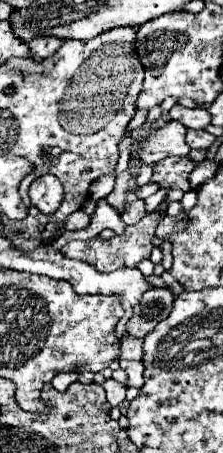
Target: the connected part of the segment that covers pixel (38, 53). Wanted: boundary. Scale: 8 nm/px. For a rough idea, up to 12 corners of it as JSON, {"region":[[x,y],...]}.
{"region":[[33,39],[29,51],[45,59],[61,47],[63,39]]}

